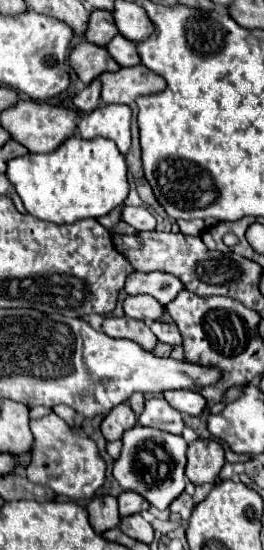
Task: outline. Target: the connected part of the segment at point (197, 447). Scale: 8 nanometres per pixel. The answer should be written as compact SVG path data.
M197 438L187 448L187 478L201 486L213 484L225 464L225 450L217 440Z

